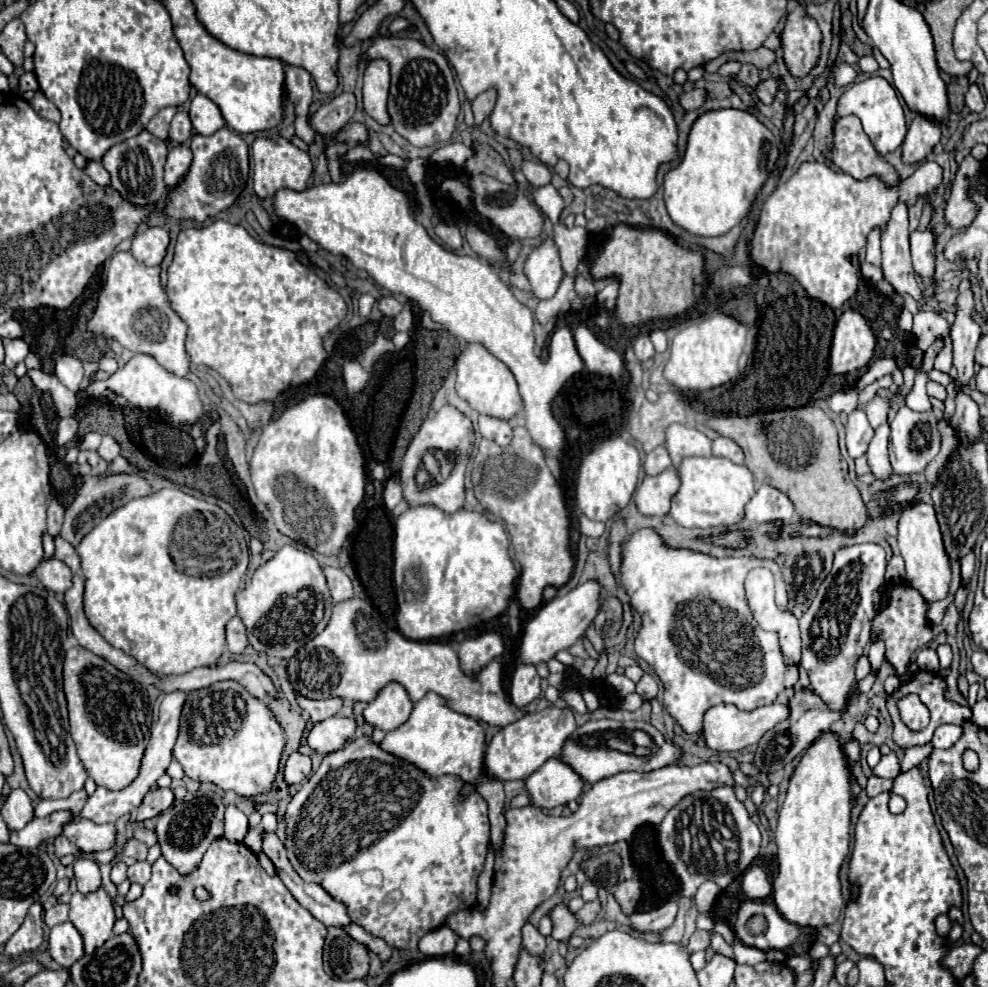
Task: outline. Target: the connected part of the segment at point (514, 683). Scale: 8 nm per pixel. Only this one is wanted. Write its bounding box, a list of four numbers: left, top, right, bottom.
[510,665,540,709]

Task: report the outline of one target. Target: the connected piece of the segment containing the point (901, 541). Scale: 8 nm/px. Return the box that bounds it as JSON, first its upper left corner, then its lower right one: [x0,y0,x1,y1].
[898,499,952,603]

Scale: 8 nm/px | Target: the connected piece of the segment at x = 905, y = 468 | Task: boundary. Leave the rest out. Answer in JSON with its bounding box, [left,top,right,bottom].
[888,407,940,477]

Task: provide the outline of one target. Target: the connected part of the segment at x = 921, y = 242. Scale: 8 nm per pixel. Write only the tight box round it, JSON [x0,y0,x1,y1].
[910,231,934,277]

